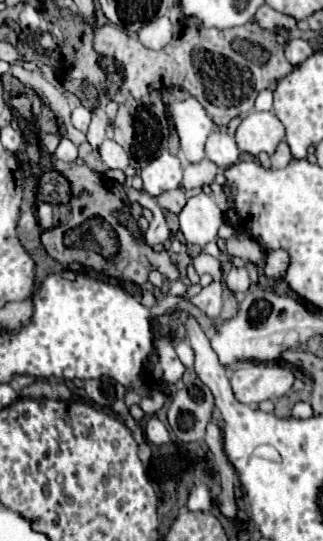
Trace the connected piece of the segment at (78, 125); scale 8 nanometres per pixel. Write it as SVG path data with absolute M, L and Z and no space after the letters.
M76 106L76 108L72 108L70 124L72 124L76 130L80 130L80 132L88 132L91 118L91 110L84 108L84 106Z

